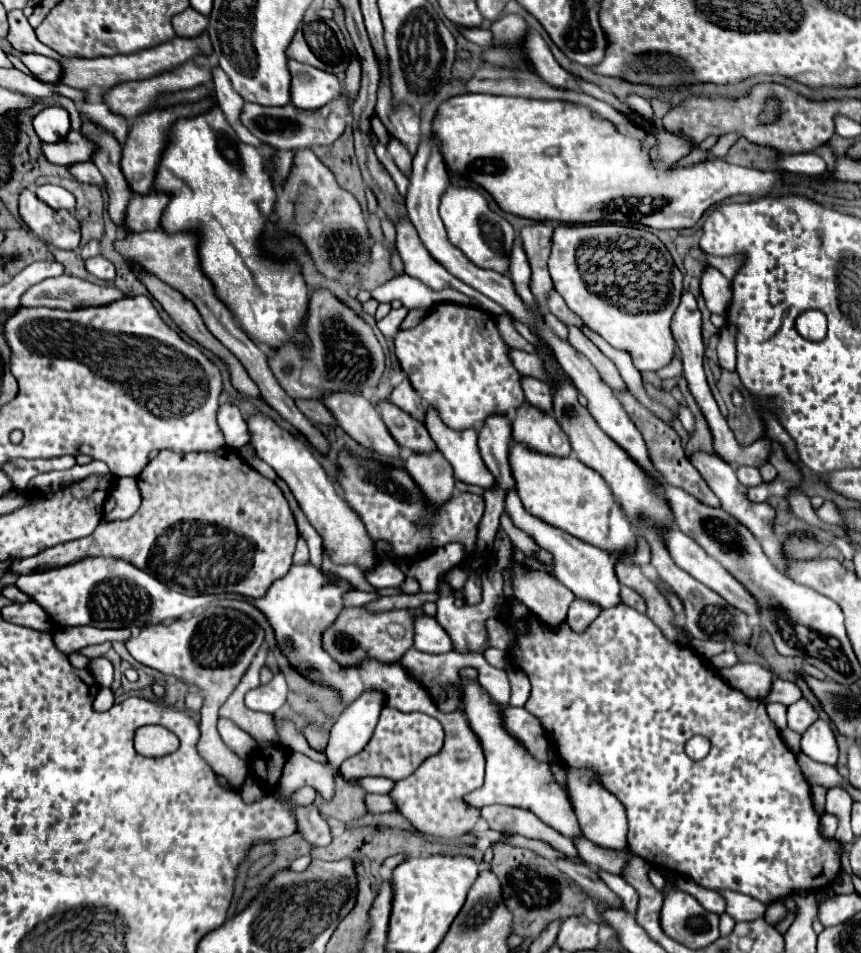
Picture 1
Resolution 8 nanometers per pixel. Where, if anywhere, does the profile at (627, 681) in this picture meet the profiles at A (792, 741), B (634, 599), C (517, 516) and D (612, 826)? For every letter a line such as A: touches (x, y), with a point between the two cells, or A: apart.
A: touches (786, 744)
B: touches (633, 608)
C: touches (610, 606)
D: touches (611, 794)

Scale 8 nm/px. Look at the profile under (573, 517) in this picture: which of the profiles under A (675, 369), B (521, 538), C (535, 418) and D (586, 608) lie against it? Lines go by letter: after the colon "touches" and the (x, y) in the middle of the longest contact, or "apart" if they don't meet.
A: apart
B: apart
C: touches (540, 452)
D: apart

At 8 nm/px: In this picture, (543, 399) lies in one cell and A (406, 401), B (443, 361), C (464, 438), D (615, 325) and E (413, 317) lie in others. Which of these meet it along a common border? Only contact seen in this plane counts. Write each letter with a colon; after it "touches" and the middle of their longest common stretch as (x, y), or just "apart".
A: apart
B: touches (522, 389)
C: apart
D: apart
E: apart

